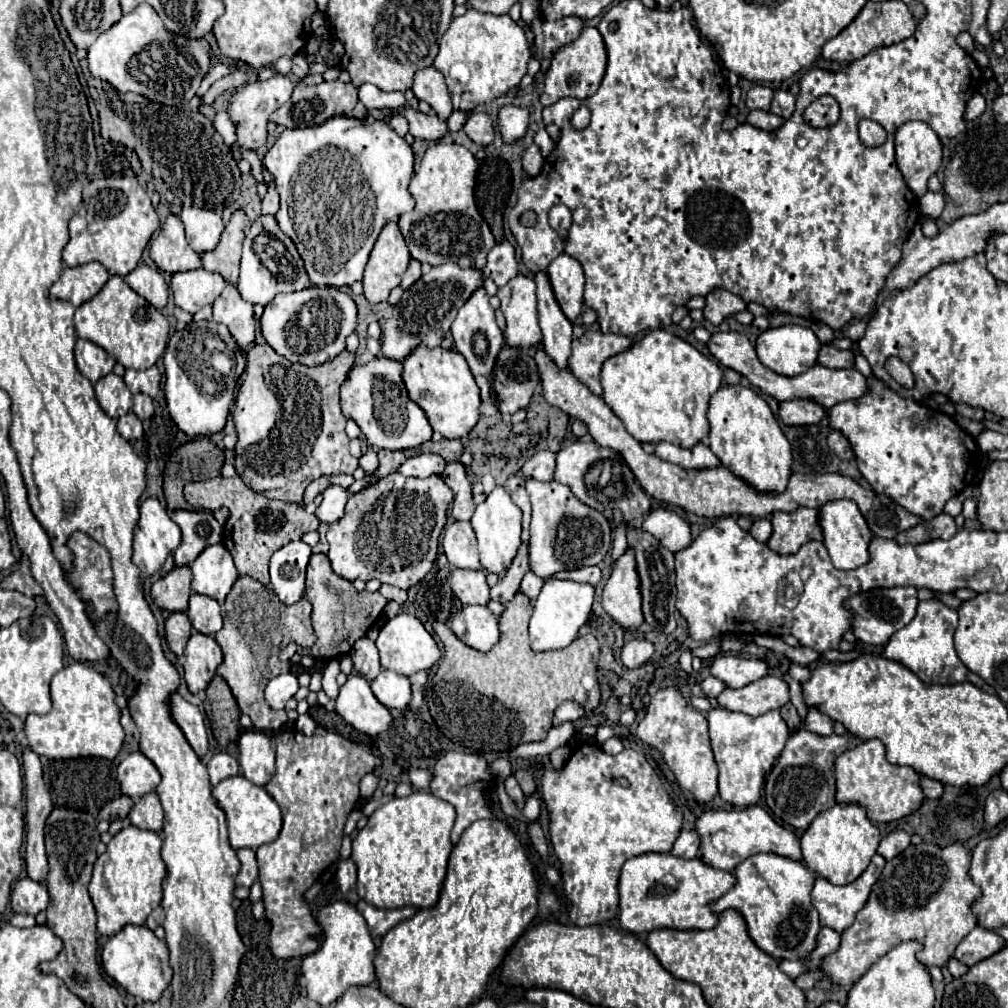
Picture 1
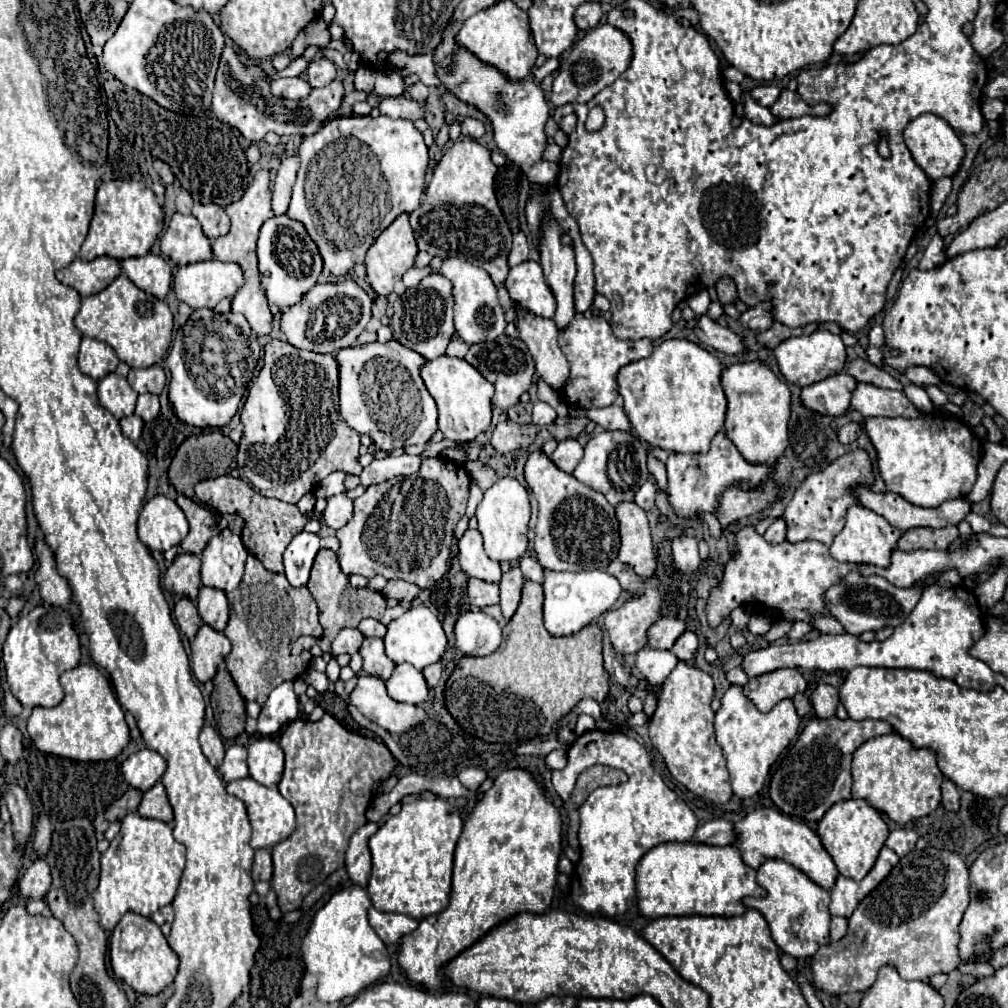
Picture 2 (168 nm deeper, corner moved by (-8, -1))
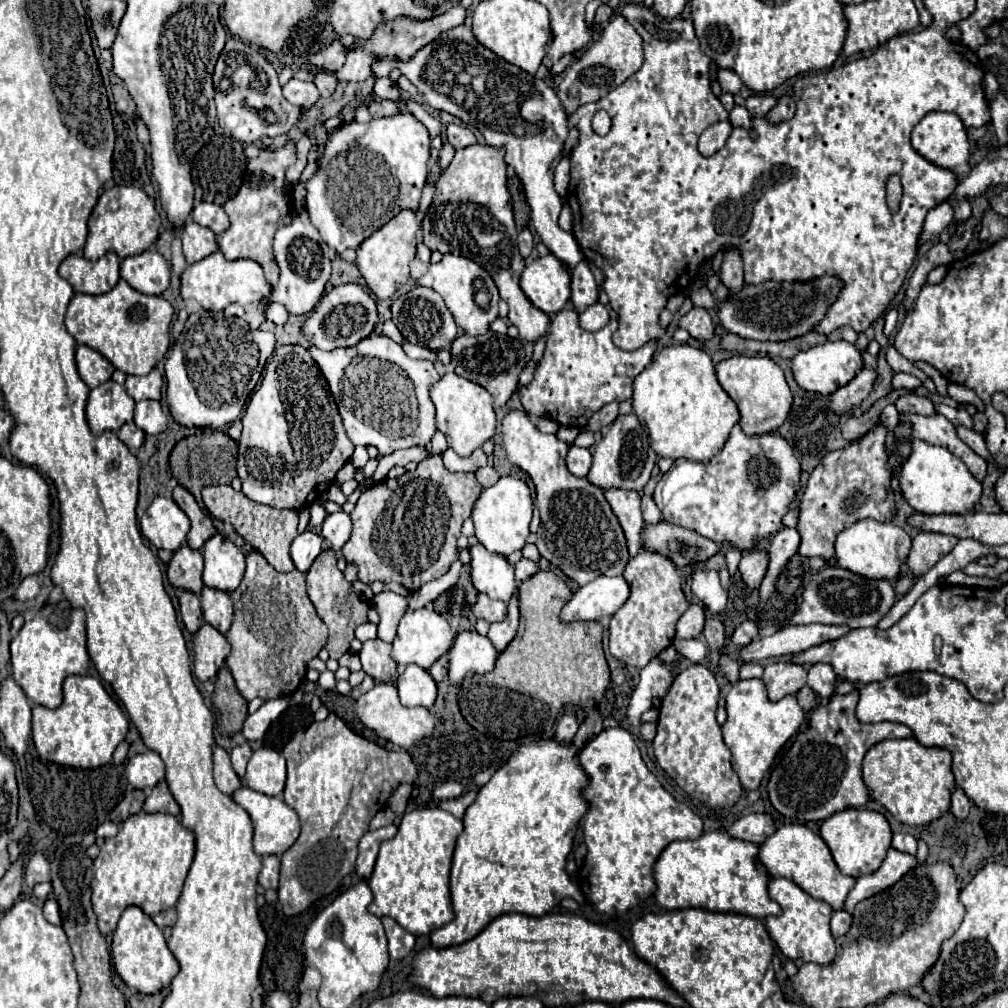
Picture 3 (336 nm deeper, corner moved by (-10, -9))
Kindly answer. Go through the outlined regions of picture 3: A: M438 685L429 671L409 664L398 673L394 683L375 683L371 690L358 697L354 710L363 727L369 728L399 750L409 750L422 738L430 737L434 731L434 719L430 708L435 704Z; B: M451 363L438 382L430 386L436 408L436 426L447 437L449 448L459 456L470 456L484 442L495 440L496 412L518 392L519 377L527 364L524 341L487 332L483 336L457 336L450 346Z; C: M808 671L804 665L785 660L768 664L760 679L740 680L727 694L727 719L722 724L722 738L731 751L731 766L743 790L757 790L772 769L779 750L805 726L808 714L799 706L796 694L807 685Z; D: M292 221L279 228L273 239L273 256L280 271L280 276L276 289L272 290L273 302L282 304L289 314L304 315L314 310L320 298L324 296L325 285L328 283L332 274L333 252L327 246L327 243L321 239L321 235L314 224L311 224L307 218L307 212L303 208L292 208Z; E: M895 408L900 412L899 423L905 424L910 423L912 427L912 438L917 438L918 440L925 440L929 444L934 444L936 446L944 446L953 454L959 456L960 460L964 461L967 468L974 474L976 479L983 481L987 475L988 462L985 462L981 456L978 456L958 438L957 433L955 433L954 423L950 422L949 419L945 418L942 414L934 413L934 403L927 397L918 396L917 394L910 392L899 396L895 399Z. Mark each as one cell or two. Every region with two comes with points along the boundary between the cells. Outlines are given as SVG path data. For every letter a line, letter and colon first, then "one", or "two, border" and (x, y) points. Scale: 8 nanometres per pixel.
A: two, border (394, 682), (398, 700), (402, 705), (407, 707), (420, 705), (429, 709)
B: two, border (449, 368), (458, 375), (478, 383), (490, 395), (493, 400), (492, 406), (494, 409)
C: two, border (760, 678), (766, 689), (766, 696), (770, 700), (780, 699), (788, 693), (795, 695)
D: one
E: two, border (900, 413), (908, 411), (922, 415), (934, 414)

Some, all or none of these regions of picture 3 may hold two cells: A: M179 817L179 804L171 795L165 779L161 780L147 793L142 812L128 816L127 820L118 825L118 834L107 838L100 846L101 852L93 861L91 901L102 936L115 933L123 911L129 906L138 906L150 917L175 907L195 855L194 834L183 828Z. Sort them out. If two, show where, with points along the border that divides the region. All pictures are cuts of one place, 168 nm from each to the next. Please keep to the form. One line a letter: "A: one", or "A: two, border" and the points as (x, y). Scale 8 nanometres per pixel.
A: two, border (142, 811), (166, 812), (178, 818)

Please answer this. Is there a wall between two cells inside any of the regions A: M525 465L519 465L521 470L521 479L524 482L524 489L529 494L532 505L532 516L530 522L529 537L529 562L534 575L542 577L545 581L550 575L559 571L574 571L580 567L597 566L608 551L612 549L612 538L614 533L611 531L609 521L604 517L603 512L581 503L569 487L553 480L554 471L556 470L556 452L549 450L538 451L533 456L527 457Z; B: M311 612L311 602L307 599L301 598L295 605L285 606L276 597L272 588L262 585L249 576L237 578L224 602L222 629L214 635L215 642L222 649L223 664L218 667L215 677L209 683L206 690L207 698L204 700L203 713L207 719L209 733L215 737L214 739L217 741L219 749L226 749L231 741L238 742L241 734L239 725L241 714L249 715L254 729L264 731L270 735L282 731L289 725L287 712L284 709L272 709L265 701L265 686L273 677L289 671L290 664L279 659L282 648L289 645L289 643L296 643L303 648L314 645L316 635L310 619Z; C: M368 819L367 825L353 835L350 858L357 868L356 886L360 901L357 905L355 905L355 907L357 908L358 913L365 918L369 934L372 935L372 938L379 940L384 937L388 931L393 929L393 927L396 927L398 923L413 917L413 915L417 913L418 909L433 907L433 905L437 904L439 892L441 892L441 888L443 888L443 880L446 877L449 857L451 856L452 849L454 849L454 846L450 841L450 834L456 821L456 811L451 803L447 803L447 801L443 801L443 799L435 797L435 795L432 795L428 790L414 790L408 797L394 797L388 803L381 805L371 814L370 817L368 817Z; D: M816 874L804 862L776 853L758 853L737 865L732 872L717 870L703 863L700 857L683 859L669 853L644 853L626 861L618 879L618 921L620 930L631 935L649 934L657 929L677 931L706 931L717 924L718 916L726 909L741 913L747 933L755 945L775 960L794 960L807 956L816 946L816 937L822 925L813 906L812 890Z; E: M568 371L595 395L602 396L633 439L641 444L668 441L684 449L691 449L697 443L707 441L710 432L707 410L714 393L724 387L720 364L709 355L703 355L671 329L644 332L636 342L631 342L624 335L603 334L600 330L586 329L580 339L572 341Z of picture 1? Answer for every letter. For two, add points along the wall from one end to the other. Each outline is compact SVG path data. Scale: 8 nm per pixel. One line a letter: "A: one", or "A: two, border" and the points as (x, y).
A: two, border (552, 480), (542, 481), (528, 478), (524, 482)
B: two, border (216, 674), (226, 682), (241, 713)
C: two, border (360, 900), (362, 899), (379, 908), (390, 909), (410, 905), (417, 909)
D: two, border (732, 872), (731, 874), (735, 881), (710, 906), (710, 909), (718, 915)
E: two, border (632, 342), (627, 348), (613, 354), (602, 364), (599, 374), (602, 395)

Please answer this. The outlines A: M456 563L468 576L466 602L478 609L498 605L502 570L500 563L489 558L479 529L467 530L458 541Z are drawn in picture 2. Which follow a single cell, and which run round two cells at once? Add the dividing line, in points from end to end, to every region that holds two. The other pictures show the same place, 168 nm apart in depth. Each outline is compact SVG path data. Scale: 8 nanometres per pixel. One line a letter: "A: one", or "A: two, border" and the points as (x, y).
A: two, border (468, 577), (477, 577), (498, 585)

